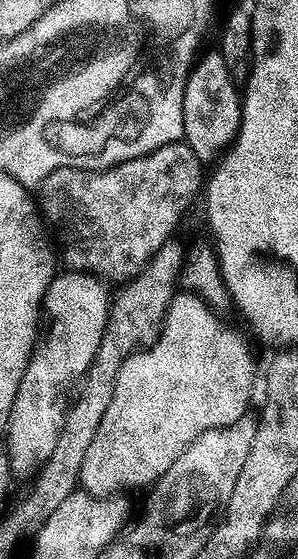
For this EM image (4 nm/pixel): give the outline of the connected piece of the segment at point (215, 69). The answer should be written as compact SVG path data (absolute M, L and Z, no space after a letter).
M218 51L206 53L191 68L183 88L183 141L197 159L204 163L215 163L230 150L239 134L243 118L243 97L240 86L231 77L223 54Z

